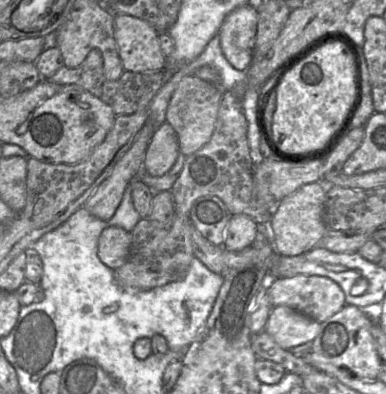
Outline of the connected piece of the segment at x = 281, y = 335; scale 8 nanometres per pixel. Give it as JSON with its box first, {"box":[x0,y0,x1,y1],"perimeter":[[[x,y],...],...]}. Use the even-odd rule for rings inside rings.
{"box":[264,306,320,349],"perimeter":[[[274,306],[264,331],[283,349],[312,342],[320,329],[320,323],[288,306]]]}

